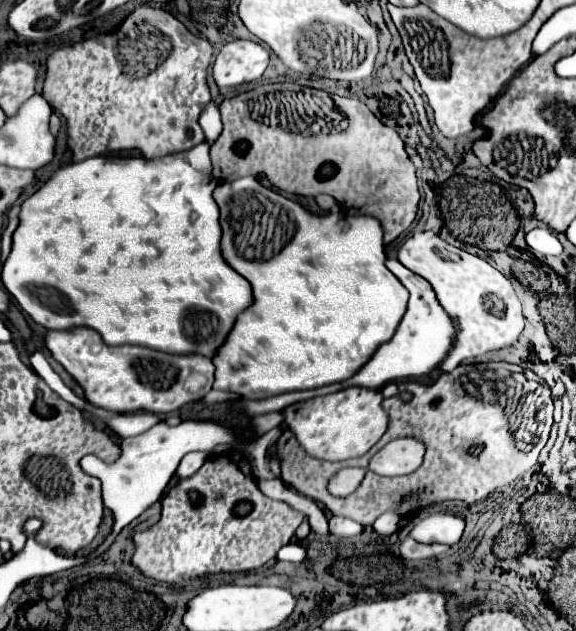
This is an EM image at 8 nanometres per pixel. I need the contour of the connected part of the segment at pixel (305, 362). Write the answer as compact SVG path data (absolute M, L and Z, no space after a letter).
M254 176L240 178L236 182L220 184L214 190L214 198L220 206L220 218L222 218L220 224L222 224L222 232L224 232L222 234L222 256L254 288L254 304L238 316L228 342L222 346L220 354L212 360L212 362L220 362L220 390L234 392L234 394L238 394L242 398L248 398L248 400L258 400L258 398L264 398L264 396L268 398L268 396L282 394L282 392L318 388L318 386L324 386L324 384L344 382L344 380L352 378L372 358L372 354L380 348L380 344L388 342L394 336L396 326L400 324L400 320L404 316L408 296L410 296L408 290L400 284L400 280L384 264L386 254L384 254L380 222L372 216L344 216L340 212L332 212L332 214L326 214L326 216L314 216L314 214L306 212L300 204L296 204L296 202L280 196L278 192L262 186Z

